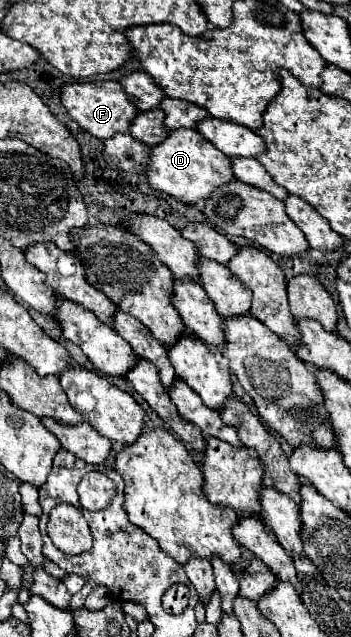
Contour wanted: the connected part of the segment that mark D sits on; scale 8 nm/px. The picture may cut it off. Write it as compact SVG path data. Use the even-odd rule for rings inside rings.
M179 127L175 131L169 131L165 141L151 147L151 151L149 151L147 181L155 189L159 189L179 201L185 201L185 203L203 201L203 199L207 199L207 195L211 195L213 189L225 185L231 179L233 179L233 173L229 169L229 157L223 155L221 151L217 151L217 147L213 147L213 143L209 143L195 129Z

